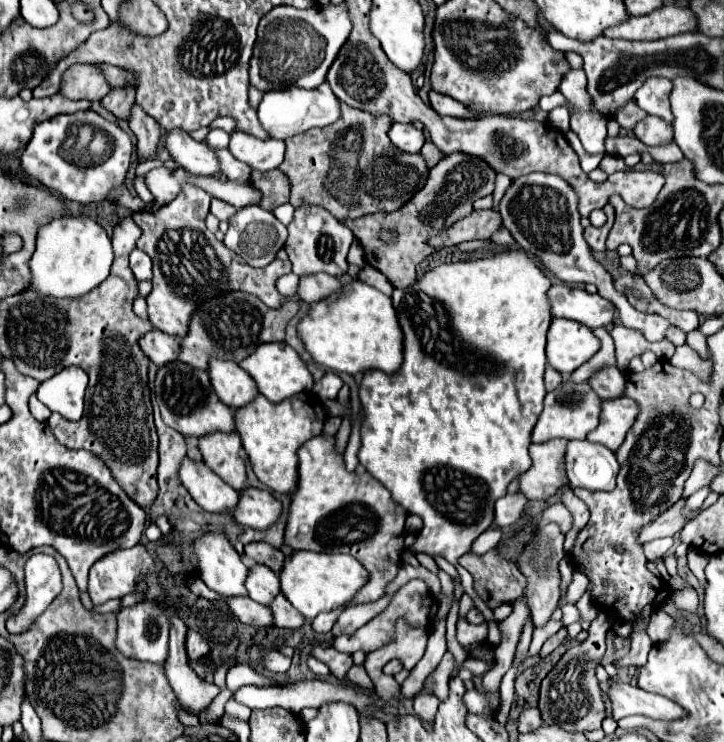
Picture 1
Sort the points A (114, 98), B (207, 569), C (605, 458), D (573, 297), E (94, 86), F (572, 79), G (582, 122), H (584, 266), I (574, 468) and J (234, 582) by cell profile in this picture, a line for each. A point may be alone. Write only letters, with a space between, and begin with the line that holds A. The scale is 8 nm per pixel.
A
B J
C I
D
E
F G
H

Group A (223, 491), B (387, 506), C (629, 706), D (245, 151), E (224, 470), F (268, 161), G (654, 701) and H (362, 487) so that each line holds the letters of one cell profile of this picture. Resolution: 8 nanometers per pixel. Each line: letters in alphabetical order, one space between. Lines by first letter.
A
B H
C G
D F
E

